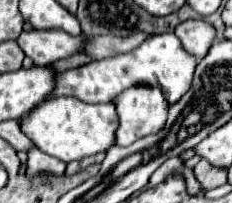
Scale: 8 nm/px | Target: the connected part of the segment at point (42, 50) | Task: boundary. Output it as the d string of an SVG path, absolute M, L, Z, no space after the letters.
M22 31L16 39L20 49L34 61L34 65L50 65L58 59L78 53L84 47L86 35L72 37L64 31Z

